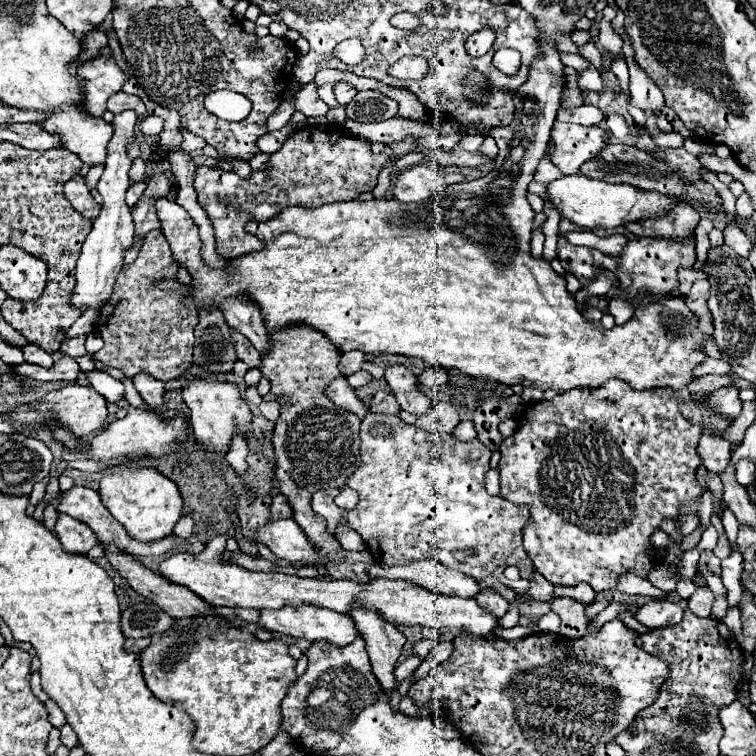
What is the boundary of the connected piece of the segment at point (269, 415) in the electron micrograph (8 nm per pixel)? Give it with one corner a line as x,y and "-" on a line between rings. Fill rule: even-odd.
262,400
259,405
260,412
267,420
276,422
280,415
280,405
276,401

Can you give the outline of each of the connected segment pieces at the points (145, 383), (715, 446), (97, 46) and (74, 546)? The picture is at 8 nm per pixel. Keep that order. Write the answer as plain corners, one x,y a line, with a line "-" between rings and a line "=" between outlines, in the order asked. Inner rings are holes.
137,374
135,380
133,380
137,392
141,394
141,398
149,404
149,408
157,414
161,414
163,406
165,406
165,400
163,400
163,394
165,394
165,388
159,380
153,380
151,376
147,374
=
707,428
701,435
697,452
707,470
721,474
731,459
731,443
725,438
714,435
=
93,30
91,34
87,34
87,36
85,36
85,44
83,44
85,50
81,52
77,64
83,64
83,62
87,62
87,60
99,56
103,46
107,46
107,36
105,36
105,32
101,32
101,30
=
59,514
55,536
61,540
63,548
69,550
69,554
87,554
97,544
97,536
91,532
91,528
67,514

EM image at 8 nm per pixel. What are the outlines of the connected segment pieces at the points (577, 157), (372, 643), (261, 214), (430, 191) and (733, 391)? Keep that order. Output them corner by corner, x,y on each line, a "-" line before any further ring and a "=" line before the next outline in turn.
555,120
545,154
549,154
551,162
567,176
577,174
577,168
597,156
605,146
607,132
599,126
579,126
=
355,606
351,610
351,616
357,624
357,630
361,632
367,652
371,658
373,674
379,680
381,688
391,696
395,690
395,662
401,656
401,648
405,644
405,636
389,622
385,622
377,612
371,612
363,606
=
305,126
293,132
283,148
269,156
269,172
253,172
249,180
243,180
235,172
225,172
221,168
213,170
199,166
195,176
197,200
215,228
217,254
223,258
237,258
261,250
263,242
245,230
245,224
251,218
267,220
287,206
317,208
329,202
353,200
363,192
371,192
385,162
393,154
403,156
413,152
417,148
415,144
415,138
407,138
403,142
387,144
381,154
373,154
367,140
345,136
339,126
=
425,164
411,166
399,172
393,180
393,196
401,202
421,202
445,188
443,172
437,172
=
727,386
711,392
705,400
709,406
713,406
719,414
725,414
729,418
737,418
741,412
741,398
739,398
739,388
737,386

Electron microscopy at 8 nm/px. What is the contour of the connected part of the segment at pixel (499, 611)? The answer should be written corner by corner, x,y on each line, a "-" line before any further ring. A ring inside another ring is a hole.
485,588
481,594
477,594
475,600
477,600
477,604
481,604
481,608
485,608
487,612
493,612
493,616
497,616
497,618
501,618
509,610
507,600
491,588

